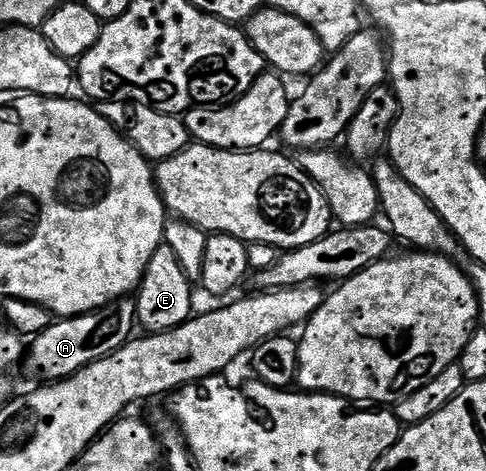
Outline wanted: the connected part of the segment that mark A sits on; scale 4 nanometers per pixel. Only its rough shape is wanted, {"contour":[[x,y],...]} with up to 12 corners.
{"contour":[[138,303],[51,321],[24,367],[43,383],[71,378],[129,342]]}

